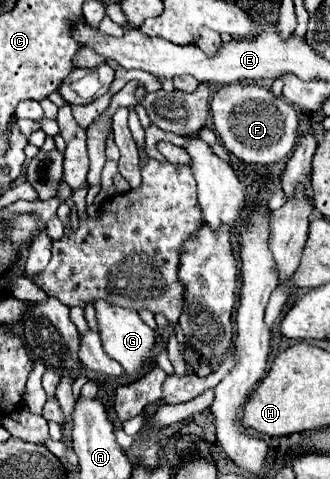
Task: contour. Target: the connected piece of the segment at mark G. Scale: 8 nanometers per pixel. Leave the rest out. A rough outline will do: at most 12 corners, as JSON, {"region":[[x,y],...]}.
{"region":[[95,300],[105,352],[129,376],[155,356],[153,330],[131,308]]}

